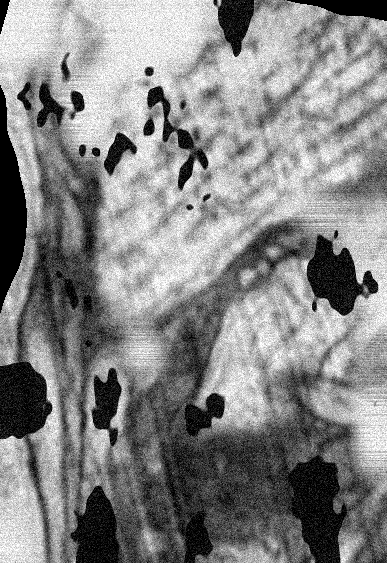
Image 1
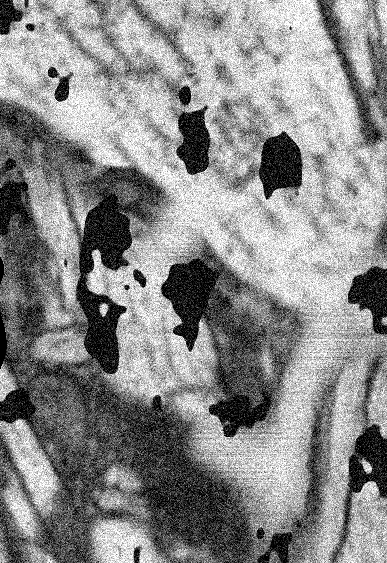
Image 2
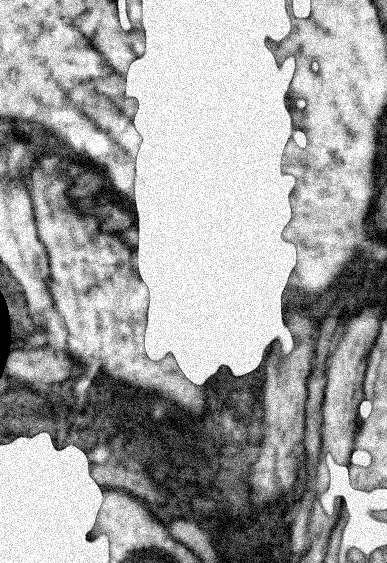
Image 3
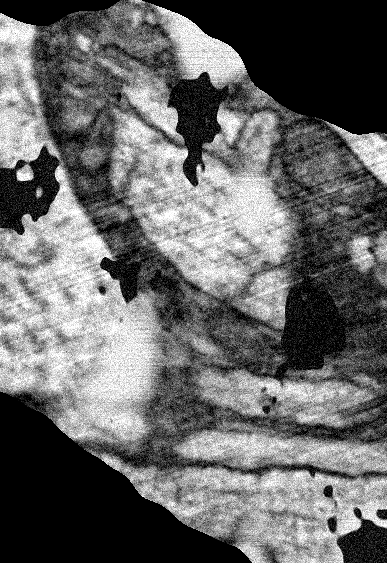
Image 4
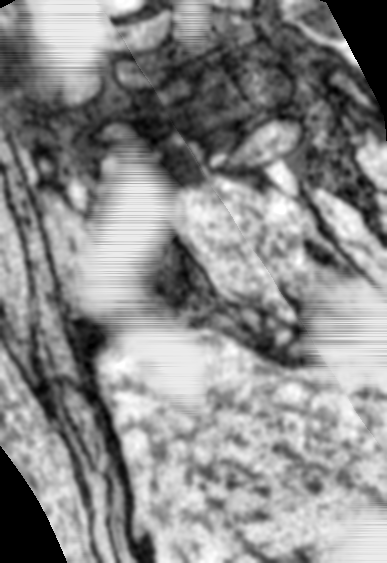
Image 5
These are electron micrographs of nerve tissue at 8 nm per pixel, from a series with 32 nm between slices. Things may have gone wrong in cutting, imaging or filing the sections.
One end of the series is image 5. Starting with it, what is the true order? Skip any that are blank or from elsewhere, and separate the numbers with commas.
5, 1, 3, 2, 4

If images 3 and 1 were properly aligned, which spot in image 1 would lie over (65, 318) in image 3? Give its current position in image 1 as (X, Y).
(329, 348)

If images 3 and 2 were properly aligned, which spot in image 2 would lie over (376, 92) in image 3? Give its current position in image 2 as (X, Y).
(344, 128)

